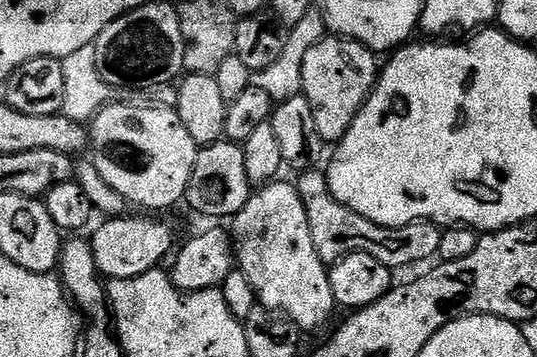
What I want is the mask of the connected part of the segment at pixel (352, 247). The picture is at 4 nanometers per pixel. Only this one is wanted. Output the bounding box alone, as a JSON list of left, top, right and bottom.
[295,170,442,269]

